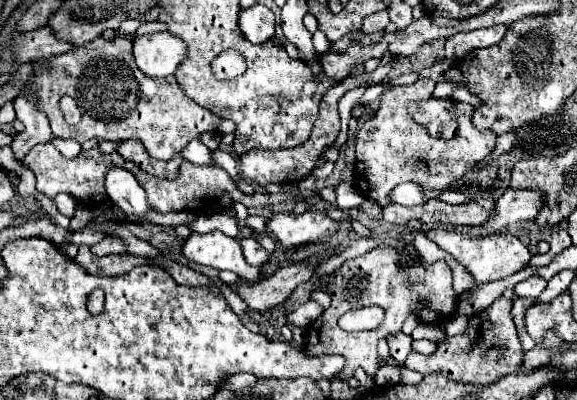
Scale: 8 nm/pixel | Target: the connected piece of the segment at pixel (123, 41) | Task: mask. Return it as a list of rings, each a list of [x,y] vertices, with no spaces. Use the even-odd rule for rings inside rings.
[[[117,35],[115,39],[99,37],[79,49],[75,47],[63,55],[55,55],[47,61],[49,67],[39,67],[39,71],[35,71],[29,93],[47,115],[55,137],[75,139],[77,143],[91,139],[137,139],[153,159],[169,161],[175,153],[181,153],[191,139],[197,139],[205,131],[215,131],[221,119],[203,107],[195,107],[195,103],[183,95],[173,75],[165,79],[147,77],[135,65],[131,49],[131,37]],[[61,95],[71,95],[85,109],[81,123],[71,127],[71,133],[63,133],[63,117],[59,111]]]

